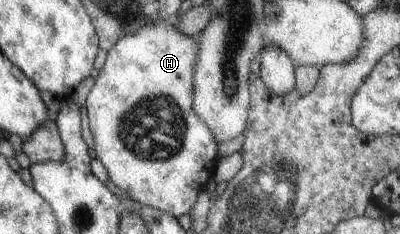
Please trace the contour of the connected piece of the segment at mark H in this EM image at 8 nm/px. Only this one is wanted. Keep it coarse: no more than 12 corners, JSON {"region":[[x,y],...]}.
{"region":[[198,35],[123,36],[86,101],[119,190],[178,218],[218,144],[192,108]]}

